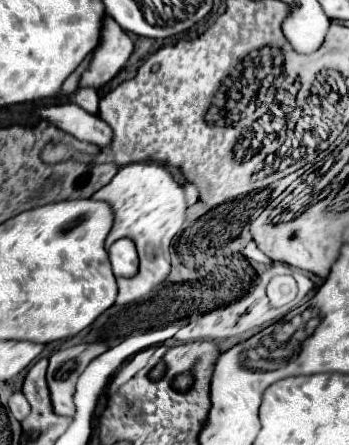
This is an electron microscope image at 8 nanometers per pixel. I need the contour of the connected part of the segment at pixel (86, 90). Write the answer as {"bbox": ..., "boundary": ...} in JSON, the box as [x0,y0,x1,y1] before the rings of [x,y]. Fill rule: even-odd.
{"bbox":[69,87,99,113],"boundary":[[[79,87],[75,93],[69,95],[69,101],[73,101],[75,105],[83,107],[87,113],[97,113],[99,111],[99,89],[95,87]]]}

